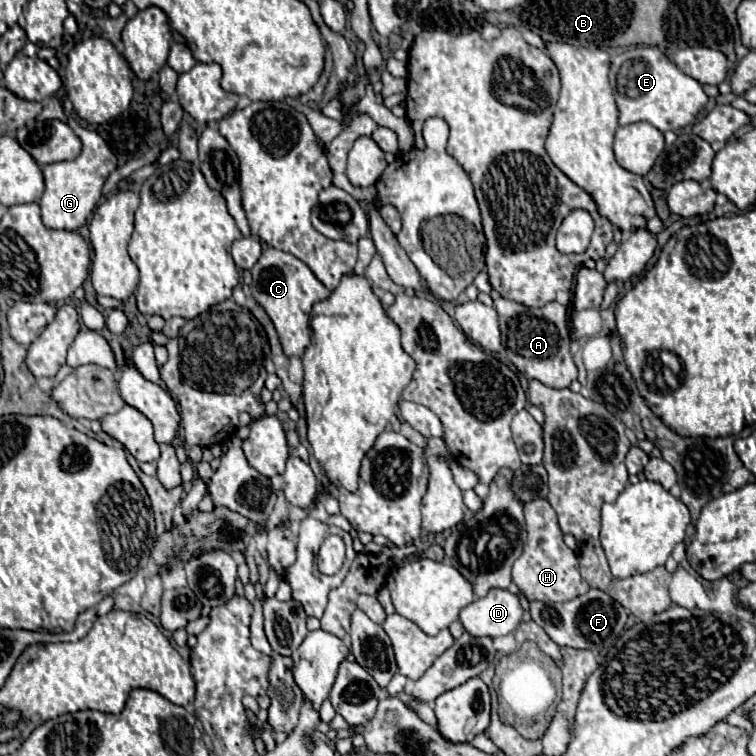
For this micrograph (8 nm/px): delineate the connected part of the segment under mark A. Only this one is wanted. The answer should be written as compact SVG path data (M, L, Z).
M496 298L494 308L500 320L504 356L524 372L528 380L540 380L552 388L568 388L570 382L576 380L578 370L570 354L566 306L560 302L548 302L542 308L528 308L506 298Z

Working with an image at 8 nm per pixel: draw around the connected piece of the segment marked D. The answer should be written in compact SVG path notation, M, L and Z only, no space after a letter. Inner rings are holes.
M492 588L484 598L476 598L460 612L464 630L476 636L504 636L518 628L522 620L520 598L508 590Z

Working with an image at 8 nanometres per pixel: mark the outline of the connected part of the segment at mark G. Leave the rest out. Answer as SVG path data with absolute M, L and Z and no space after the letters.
M74 126L74 132L82 138L82 154L70 162L56 162L56 164L46 164L42 168L44 172L44 182L46 190L40 198L40 208L42 208L42 222L48 228L54 230L78 230L84 226L94 212L98 200L100 200L100 190L104 180L112 170L116 170L116 154L110 150L110 146L102 140L102 136L94 130L86 130L82 126Z

